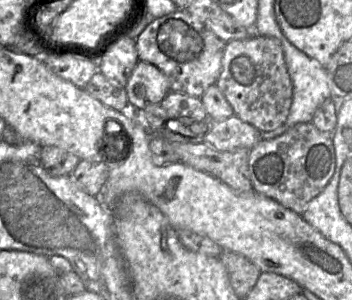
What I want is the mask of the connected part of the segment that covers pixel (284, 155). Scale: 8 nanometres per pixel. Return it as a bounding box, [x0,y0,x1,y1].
[249,122,336,215]

